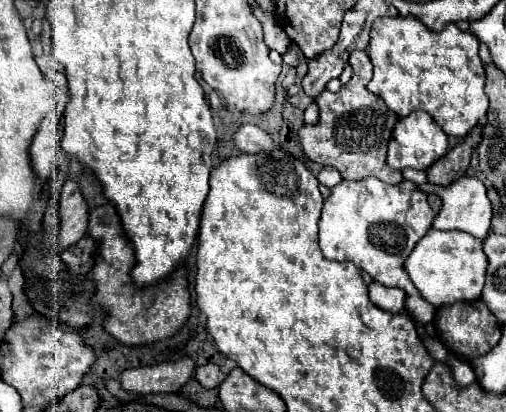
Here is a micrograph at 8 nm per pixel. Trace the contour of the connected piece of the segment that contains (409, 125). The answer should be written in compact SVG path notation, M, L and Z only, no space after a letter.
M414 111L408 117L400 119L392 131L392 139L388 143L388 165L392 169L428 169L434 161L438 161L448 151L448 137L440 129L440 125L424 111Z

